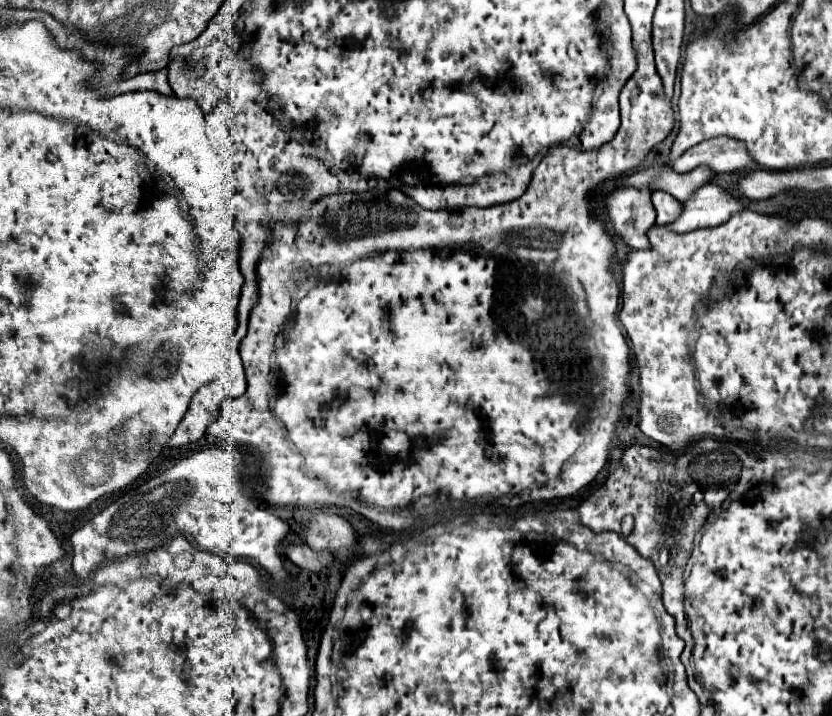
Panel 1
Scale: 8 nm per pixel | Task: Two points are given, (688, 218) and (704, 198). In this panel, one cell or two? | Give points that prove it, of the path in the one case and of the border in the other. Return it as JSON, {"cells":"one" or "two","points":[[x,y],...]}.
{"cells":"one","points":[[704,215]]}

